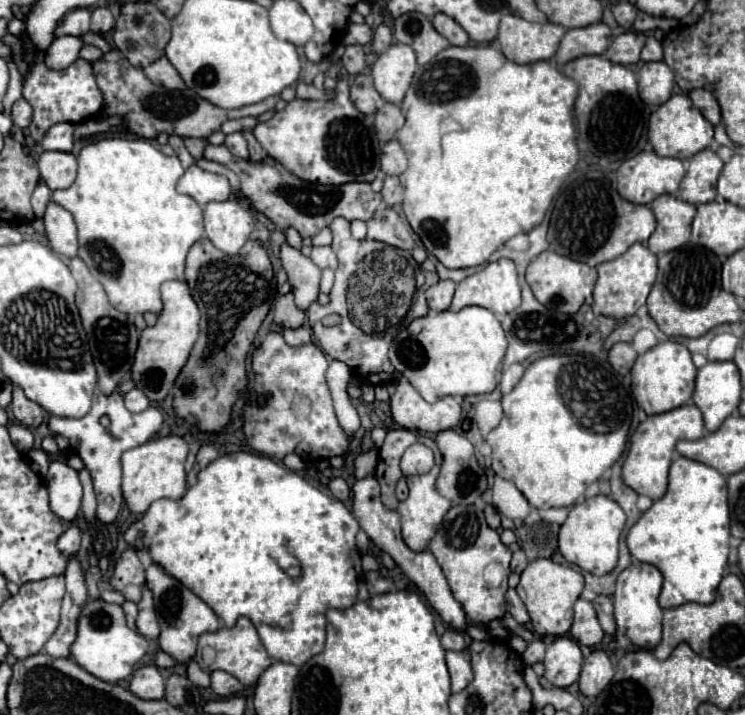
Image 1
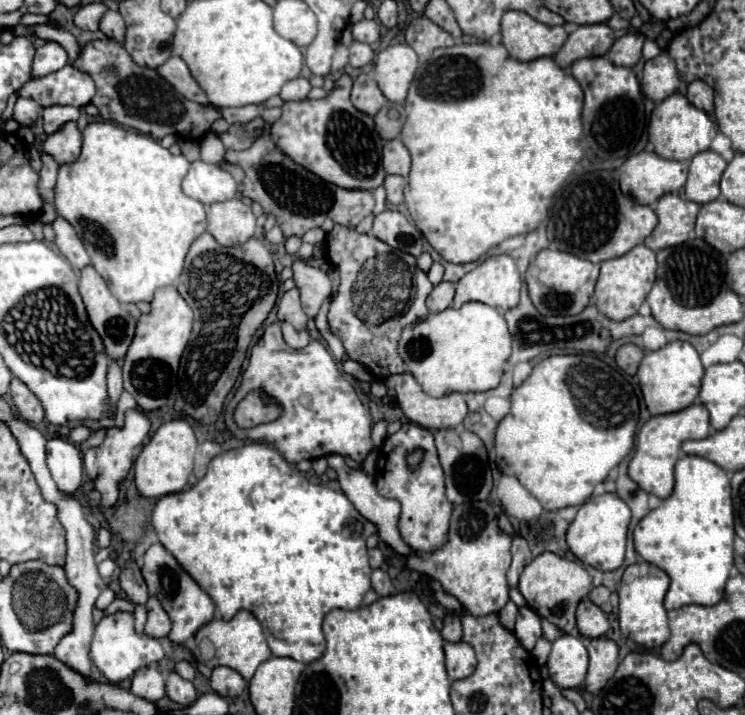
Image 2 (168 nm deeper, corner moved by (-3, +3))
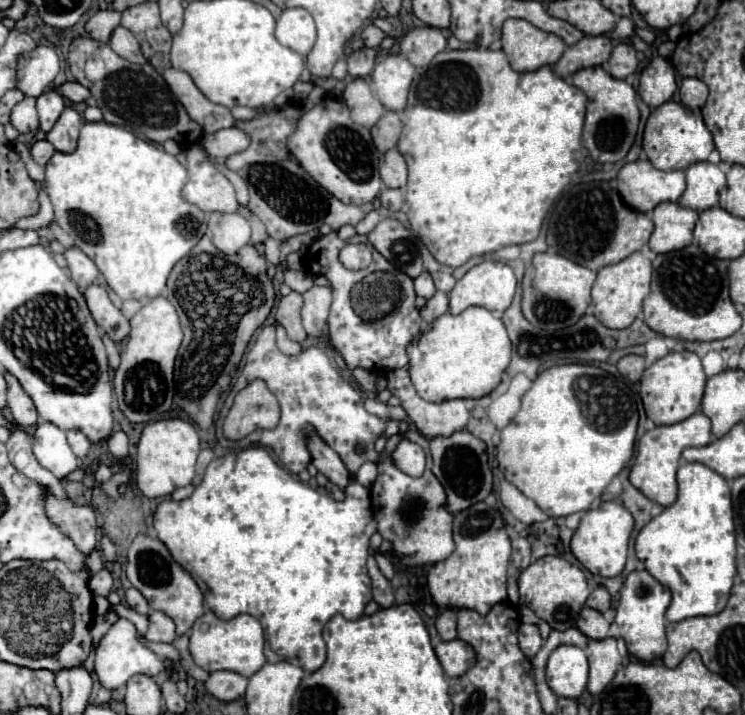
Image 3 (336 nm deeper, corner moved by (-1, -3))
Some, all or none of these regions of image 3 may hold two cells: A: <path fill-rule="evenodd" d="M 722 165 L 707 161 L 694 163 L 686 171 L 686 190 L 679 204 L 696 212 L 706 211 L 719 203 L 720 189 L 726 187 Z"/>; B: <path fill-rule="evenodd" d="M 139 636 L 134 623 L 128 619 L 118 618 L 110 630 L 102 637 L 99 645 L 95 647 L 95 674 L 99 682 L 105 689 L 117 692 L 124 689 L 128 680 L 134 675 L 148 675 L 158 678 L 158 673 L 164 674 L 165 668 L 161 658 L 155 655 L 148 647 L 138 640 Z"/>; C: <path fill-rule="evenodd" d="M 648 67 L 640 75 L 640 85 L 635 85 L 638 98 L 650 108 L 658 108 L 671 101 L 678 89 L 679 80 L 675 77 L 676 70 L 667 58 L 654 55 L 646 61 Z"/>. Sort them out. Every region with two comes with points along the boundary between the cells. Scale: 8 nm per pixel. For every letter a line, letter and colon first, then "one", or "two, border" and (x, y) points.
A: one
B: one
C: one

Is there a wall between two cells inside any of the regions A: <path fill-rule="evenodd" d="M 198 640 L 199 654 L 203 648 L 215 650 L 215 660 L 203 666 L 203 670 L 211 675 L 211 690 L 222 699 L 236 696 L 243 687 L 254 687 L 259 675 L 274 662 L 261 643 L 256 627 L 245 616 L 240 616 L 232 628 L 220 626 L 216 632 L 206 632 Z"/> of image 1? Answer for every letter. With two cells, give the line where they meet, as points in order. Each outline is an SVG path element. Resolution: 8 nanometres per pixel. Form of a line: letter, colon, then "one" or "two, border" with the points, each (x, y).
A: two, border (209, 672), (215, 669), (223, 669), (230, 673), (242, 687)

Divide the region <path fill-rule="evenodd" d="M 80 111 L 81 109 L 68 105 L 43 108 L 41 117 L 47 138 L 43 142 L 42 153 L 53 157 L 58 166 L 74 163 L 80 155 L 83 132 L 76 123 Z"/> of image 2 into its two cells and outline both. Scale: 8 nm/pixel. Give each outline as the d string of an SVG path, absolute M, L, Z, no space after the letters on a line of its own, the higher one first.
M53 105L52 107L43 108L43 127L47 135L59 132L65 124L77 122L81 115L81 109L73 106Z
M69 122L59 132L47 135L43 142L43 154L53 157L58 166L74 163L78 159L83 143L83 132L76 122Z

